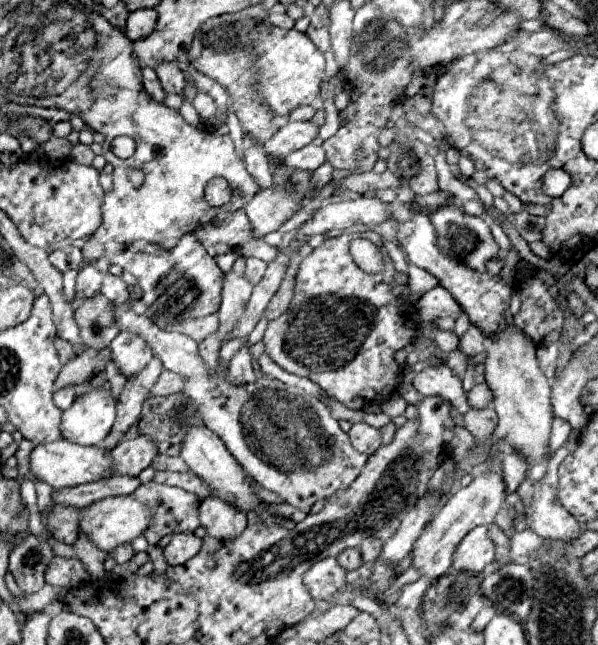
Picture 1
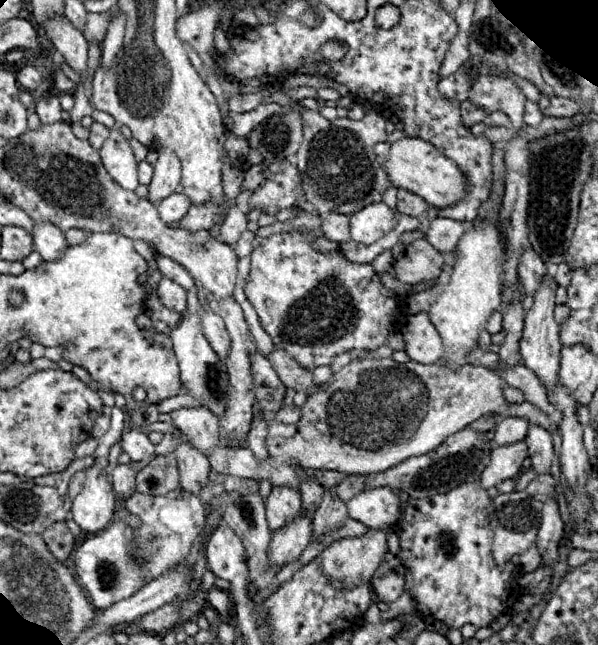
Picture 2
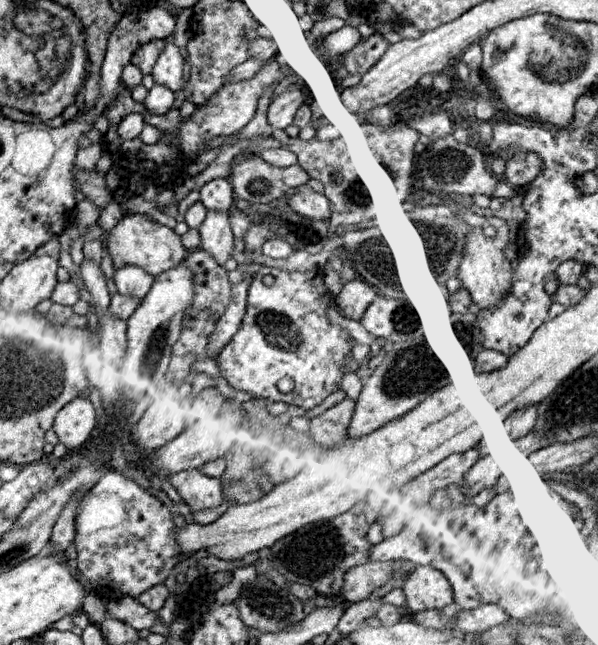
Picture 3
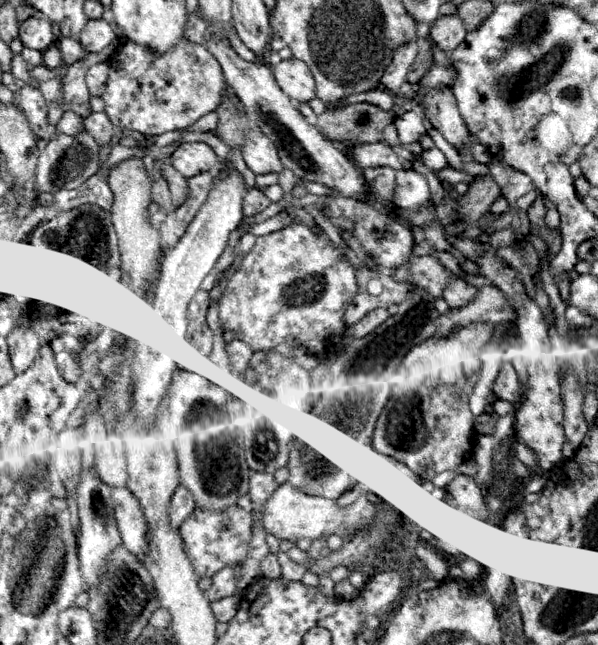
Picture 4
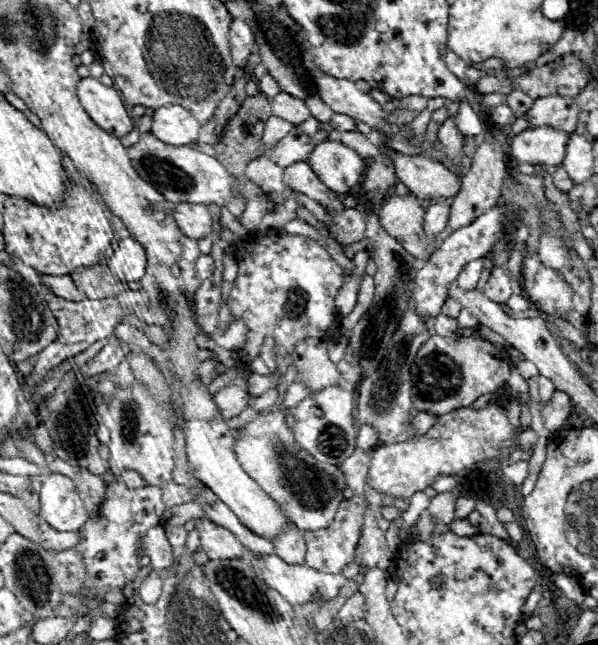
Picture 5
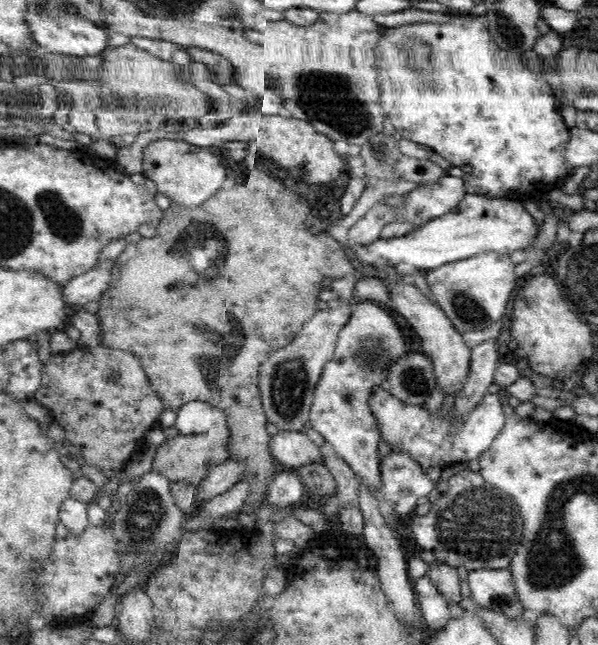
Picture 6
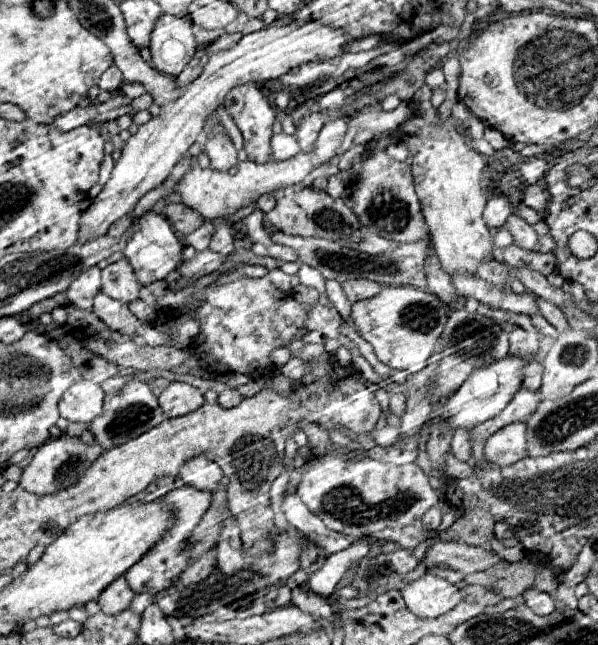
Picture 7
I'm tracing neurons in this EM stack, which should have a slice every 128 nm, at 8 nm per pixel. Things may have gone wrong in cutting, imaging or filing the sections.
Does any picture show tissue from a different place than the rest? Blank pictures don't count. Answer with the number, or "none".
6

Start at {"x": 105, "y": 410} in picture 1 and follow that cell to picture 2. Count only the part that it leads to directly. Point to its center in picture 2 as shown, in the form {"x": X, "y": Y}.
{"x": 225, "y": 552}

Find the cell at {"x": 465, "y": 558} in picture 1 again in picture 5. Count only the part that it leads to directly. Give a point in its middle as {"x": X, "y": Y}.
{"x": 61, "y": 506}

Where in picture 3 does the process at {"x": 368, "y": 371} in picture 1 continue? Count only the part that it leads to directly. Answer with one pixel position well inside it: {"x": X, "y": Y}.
{"x": 285, "y": 331}

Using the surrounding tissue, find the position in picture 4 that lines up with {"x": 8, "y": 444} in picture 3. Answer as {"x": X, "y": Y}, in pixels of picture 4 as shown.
{"x": 294, "y": 8}

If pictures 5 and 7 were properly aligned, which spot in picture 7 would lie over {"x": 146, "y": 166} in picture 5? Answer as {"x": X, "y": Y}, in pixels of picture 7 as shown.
{"x": 114, "y": 439}

